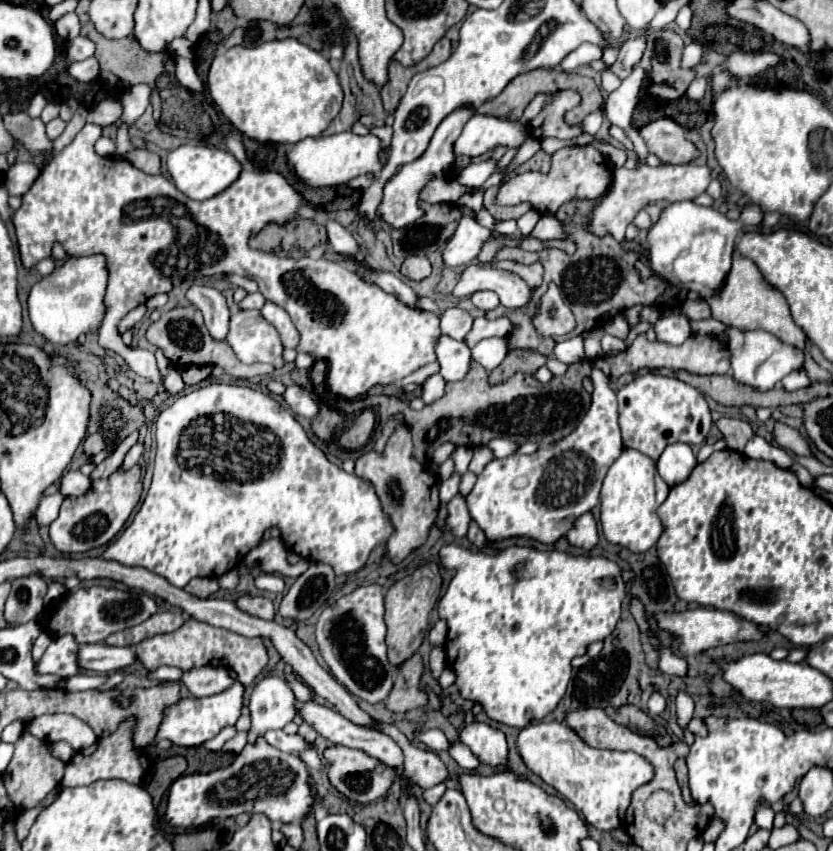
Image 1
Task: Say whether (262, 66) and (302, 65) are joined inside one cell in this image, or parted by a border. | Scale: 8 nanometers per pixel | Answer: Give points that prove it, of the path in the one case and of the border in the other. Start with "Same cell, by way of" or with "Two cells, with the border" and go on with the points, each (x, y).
Same cell, by way of (299, 66)

